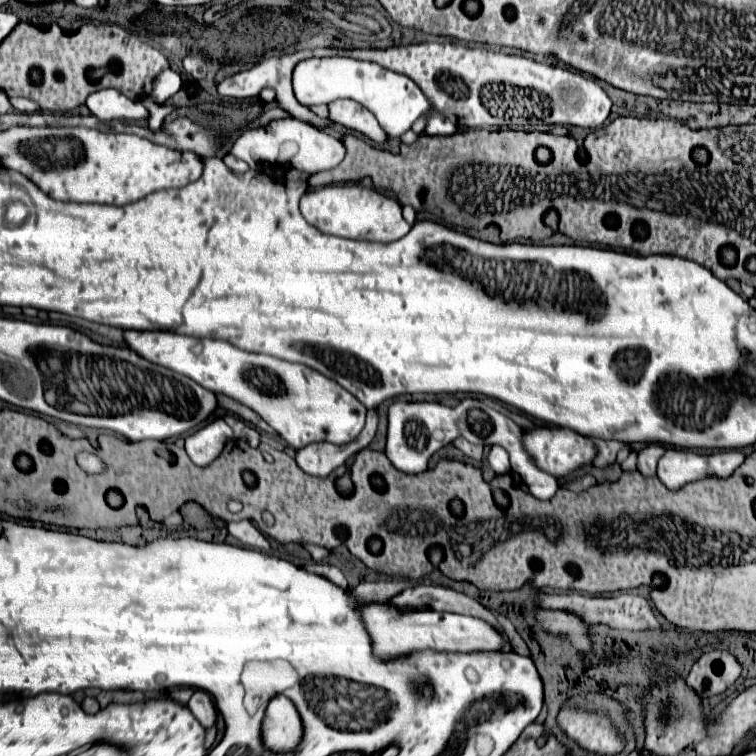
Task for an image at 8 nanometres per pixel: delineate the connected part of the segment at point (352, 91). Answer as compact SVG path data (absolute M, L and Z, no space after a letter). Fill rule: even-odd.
M321 57L321 59L305 59L301 61L293 71L293 93L295 99L301 105L319 105L329 103L335 99L353 99L367 107L383 125L385 133L389 137L401 137L405 131L411 129L411 125L419 119L427 119L425 133L427 135L449 135L457 129L445 115L441 115L431 101L425 97L425 93L419 89L419 85L395 71L387 71L377 63L359 61L351 57Z

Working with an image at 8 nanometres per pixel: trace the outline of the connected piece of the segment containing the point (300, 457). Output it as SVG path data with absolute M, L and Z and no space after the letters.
M369 409L367 413L367 425L363 429L363 433L347 443L347 445L333 445L327 441L319 441L319 443L311 443L303 449L297 451L297 465L309 473L309 475L317 475L317 477L327 477L329 473L333 473L339 465L343 465L347 461L347 457L351 457L355 451L365 449L369 445L369 441L373 439L375 431L377 431L377 423L379 423L379 415L375 409Z

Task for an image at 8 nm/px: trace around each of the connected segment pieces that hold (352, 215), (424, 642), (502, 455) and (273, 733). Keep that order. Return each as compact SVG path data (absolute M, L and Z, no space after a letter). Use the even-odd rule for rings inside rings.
M327 185L307 191L301 197L301 213L319 231L345 239L391 243L405 237L411 229L411 225L401 215L401 205L395 199L359 185Z
M367 605L363 607L363 619L373 639L375 653L379 657L395 657L417 649L439 649L439 651L501 651L507 645L507 637L493 625L479 617L439 611L415 611L401 615L389 605Z
M493 445L491 451L489 451L489 457L487 457L491 469L501 475L501 473L509 473L509 455L507 451L501 447L501 445Z
M275 695L261 723L261 741L263 747L271 753L291 753L301 745L303 739L303 721L291 699L285 695Z

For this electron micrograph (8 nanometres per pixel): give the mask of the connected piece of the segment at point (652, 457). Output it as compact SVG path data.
M649 443L649 445L645 445L645 447L639 451L637 469L639 469L643 475L655 475L657 461L661 459L661 455L663 455L665 451L667 451L665 445L659 445L659 443Z

